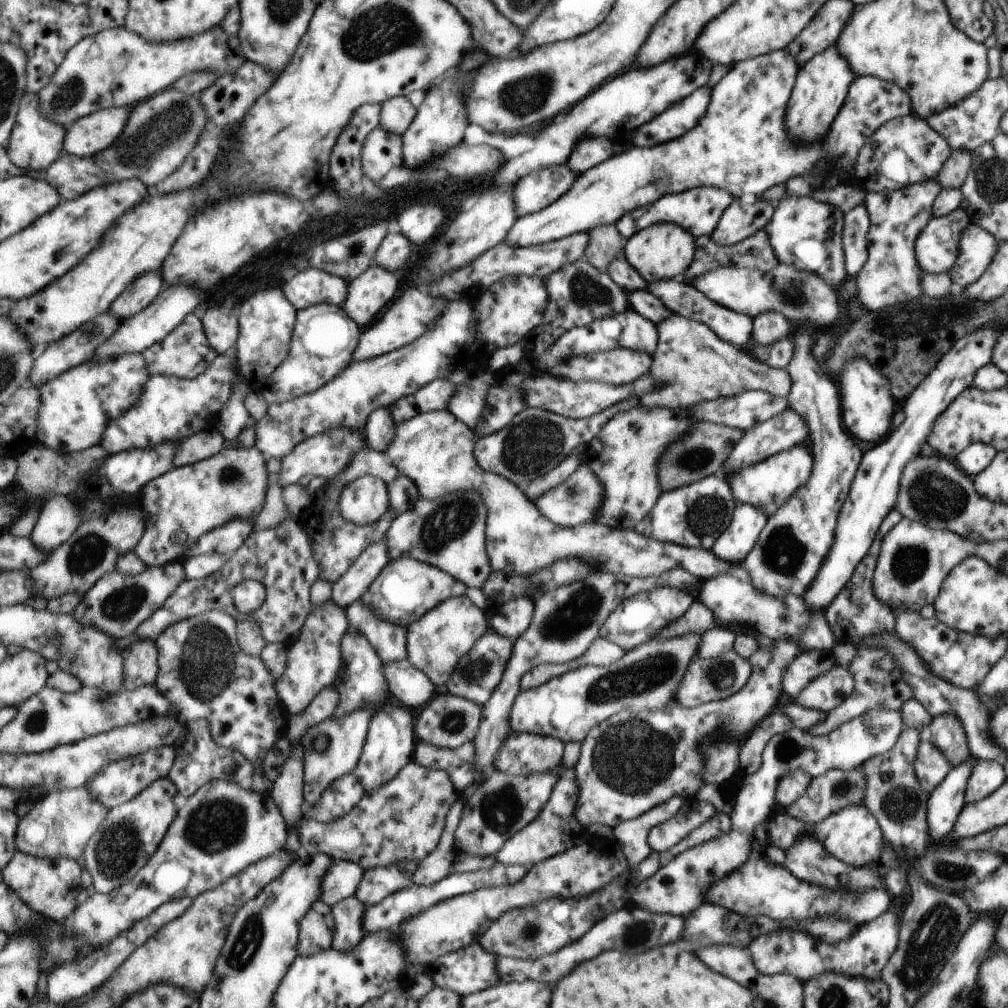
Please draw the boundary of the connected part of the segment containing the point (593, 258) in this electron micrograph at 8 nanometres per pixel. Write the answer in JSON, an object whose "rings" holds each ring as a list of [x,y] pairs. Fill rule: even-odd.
{"rings":[[[614,225],[592,228],[588,231],[588,235],[588,245],[583,254],[583,259],[595,270],[606,273],[610,262],[623,248],[623,238],[617,234]]]}

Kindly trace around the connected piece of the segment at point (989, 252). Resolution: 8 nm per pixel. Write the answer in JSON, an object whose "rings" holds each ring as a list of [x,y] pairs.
{"rings":[[[970,222],[960,236],[958,258],[947,274],[962,289],[979,279],[990,266],[999,242],[986,229]]]}

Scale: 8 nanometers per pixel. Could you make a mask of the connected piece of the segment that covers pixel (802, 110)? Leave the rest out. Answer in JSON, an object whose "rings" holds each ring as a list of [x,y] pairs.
{"rings":[[[833,45],[816,54],[811,60],[804,62],[798,69],[789,89],[788,101],[783,115],[784,132],[789,141],[817,142],[823,140],[826,132],[833,124],[838,111],[849,94],[849,86],[854,74],[847,66],[846,60],[839,56],[838,49]]]}

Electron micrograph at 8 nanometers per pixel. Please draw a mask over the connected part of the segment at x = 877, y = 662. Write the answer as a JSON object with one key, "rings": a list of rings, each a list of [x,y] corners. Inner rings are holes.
{"rings":[[[859,647],[856,649],[854,659],[848,664],[847,668],[850,670],[854,680],[855,686],[852,693],[842,700],[838,707],[835,707],[826,714],[826,719],[822,720],[815,727],[812,727],[809,734],[822,735],[828,733],[830,730],[837,728],[841,723],[847,722],[855,717],[860,717],[868,710],[886,709],[899,710],[902,704],[914,699],[914,694],[907,682],[903,680],[899,668],[895,664],[895,658],[881,647]]]}

